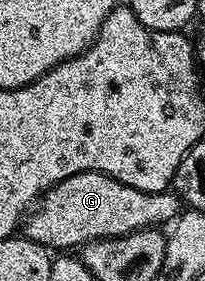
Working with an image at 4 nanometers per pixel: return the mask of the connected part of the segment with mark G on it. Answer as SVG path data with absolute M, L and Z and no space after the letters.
M83 171L66 177L61 183L55 183L49 191L41 194L38 202L31 208L30 214L23 220L22 235L23 238L47 247L53 252L64 253L69 249L79 249L95 239L113 239L164 225L160 223L171 224L181 211L182 200L171 190L143 191L110 177L107 171Z

